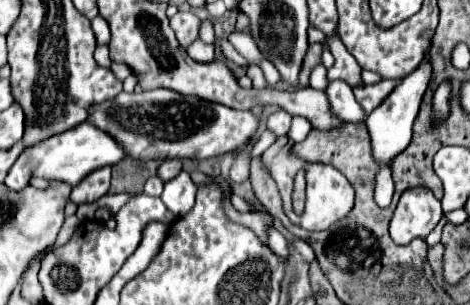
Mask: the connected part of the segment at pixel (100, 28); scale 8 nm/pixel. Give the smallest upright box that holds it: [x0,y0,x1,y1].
[91,16,111,44]

